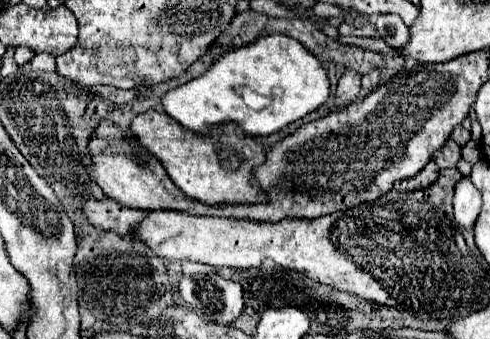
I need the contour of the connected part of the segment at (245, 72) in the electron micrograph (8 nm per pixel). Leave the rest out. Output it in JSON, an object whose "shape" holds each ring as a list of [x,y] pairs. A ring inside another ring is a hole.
{"shape":[[[271,33],[255,39],[217,59],[201,77],[191,79],[161,97],[163,111],[181,123],[185,129],[207,135],[211,127],[221,123],[237,123],[247,135],[271,135],[289,123],[309,115],[329,97],[327,73],[319,59],[313,57],[297,39],[281,33]],[[237,87],[249,87],[259,95],[269,97],[269,105],[261,111],[245,107]]]}

